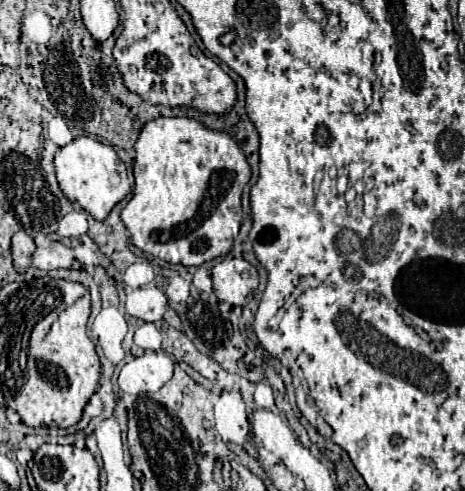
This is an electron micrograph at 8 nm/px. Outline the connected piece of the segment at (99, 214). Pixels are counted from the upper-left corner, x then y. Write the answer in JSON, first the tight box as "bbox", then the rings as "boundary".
{"bbox":[54,136,130,220],"boundary":[[[80,136],[72,140],[68,146],[60,148],[54,158],[56,176],[60,190],[70,202],[76,202],[84,208],[94,220],[104,220],[110,210],[130,192],[130,182],[126,176],[126,166],[118,158],[112,146],[102,144],[92,136]]]}

